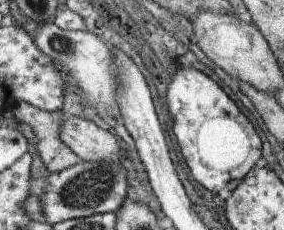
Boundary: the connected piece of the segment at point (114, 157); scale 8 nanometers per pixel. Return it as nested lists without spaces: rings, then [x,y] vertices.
[[[70,116],[60,126],[60,137],[82,161],[122,165],[123,159],[128,157],[120,138],[99,128],[89,118]]]

